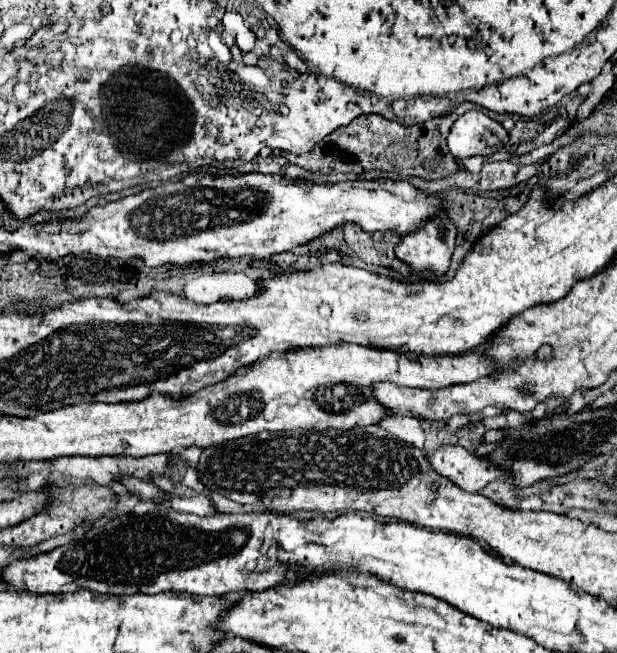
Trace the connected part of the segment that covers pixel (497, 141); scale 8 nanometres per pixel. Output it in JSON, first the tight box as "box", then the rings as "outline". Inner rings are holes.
{"box":[448,110,508,158],"outline":[[[470,110],[462,114],[448,134],[448,148],[454,158],[468,156],[492,156],[508,142],[506,128],[486,116],[484,112]]]}

